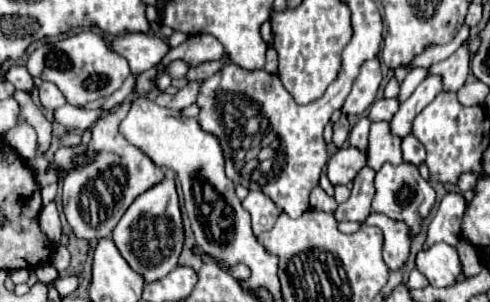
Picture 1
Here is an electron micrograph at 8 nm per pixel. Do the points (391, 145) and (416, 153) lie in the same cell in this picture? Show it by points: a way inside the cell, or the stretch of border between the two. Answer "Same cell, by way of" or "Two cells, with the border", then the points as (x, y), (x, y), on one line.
Two cells, with the border (402, 139), (401, 148), (403, 150), (404, 161)

